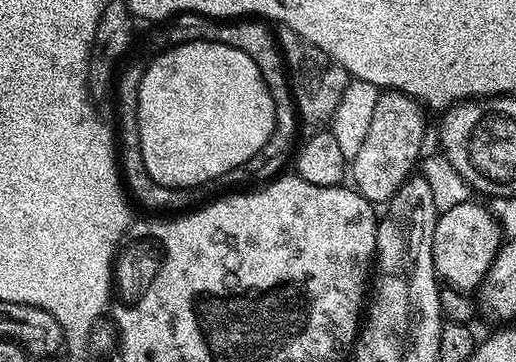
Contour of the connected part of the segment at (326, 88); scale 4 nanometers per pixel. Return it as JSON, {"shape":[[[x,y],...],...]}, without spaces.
{"shape":[[[282,26],[276,34],[278,47],[282,50],[282,58],[286,61],[286,79],[290,82],[290,95],[294,98],[294,108],[298,111],[298,121],[307,131],[317,132],[329,127],[338,111],[340,96],[348,88],[352,80],[346,69],[328,52],[316,48],[308,40],[301,38],[292,28]]]}

